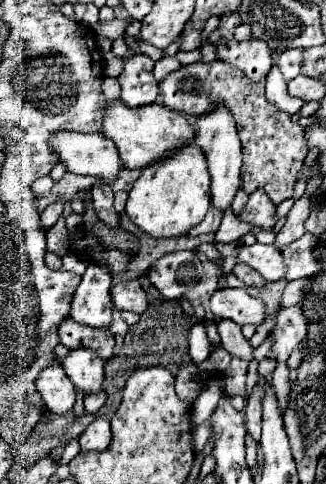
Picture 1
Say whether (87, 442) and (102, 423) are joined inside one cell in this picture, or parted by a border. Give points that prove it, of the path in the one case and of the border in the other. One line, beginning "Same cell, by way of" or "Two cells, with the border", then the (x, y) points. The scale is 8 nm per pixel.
Same cell, by way of (97, 439)

